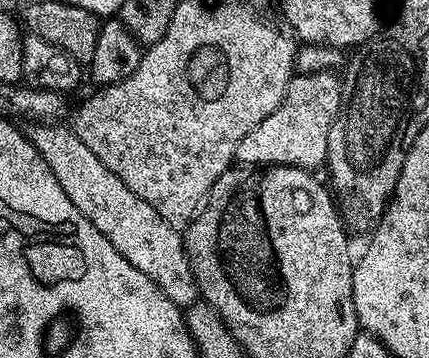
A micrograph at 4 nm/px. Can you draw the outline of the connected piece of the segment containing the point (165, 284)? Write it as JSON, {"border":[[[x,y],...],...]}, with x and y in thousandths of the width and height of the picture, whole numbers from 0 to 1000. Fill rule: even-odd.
{"border":[[[77,344],[61,377],[89,430],[107,441],[107,464],[126,475],[135,520],[154,531],[154,553],[163,553],[163,564],[172,564],[172,575],[182,575],[182,587],[191,587],[191,598],[200,598],[200,609],[228,631],[233,651],[266,687],[266,698],[275,698],[275,709],[284,709],[284,721],[294,721],[294,732],[303,732],[303,743],[331,754],[350,788],[366,793],[387,832],[422,855],[459,846],[457,779],[438,740],[427,656],[396,620],[387,620],[387,609],[378,609],[378,598],[368,598],[350,564],[322,553],[322,542],[312,542],[312,531],[303,531],[303,520],[294,520],[275,486],[238,464],[228,430],[219,430],[219,419],[210,419],[210,408],[182,385],[175,363],[140,344]]]}

